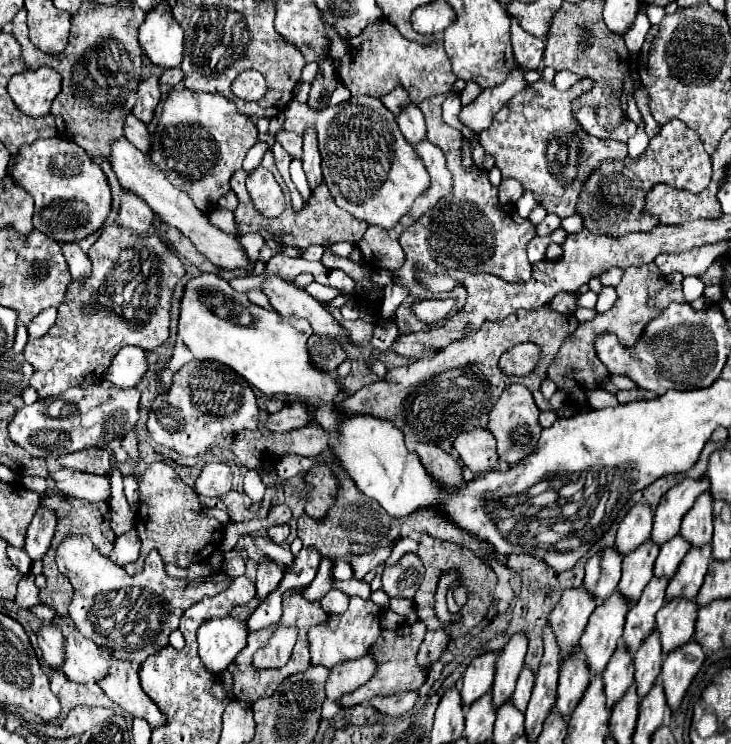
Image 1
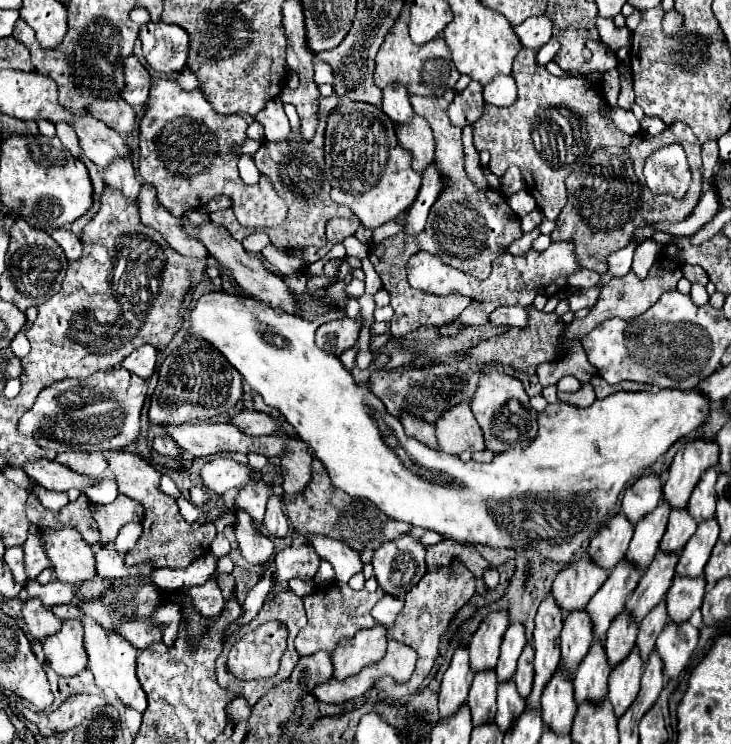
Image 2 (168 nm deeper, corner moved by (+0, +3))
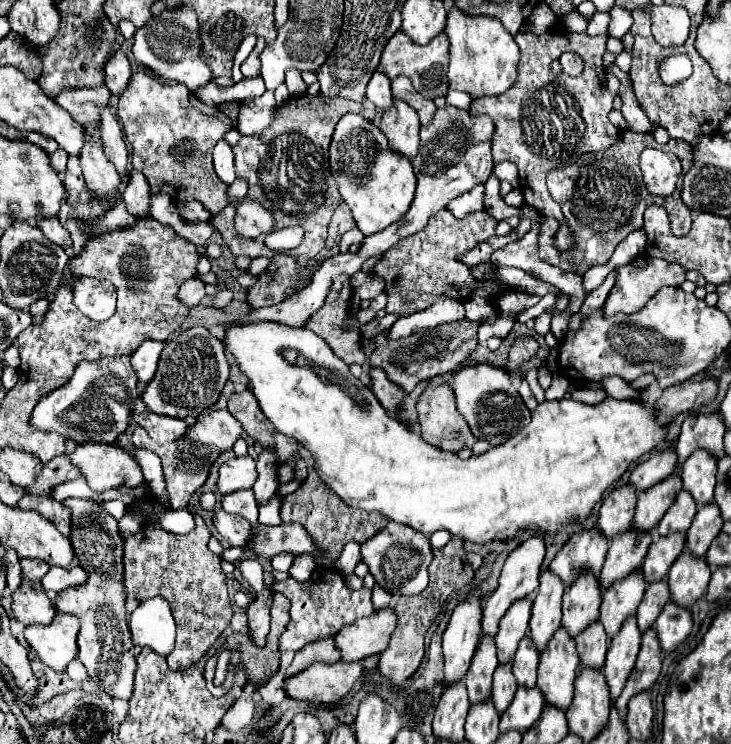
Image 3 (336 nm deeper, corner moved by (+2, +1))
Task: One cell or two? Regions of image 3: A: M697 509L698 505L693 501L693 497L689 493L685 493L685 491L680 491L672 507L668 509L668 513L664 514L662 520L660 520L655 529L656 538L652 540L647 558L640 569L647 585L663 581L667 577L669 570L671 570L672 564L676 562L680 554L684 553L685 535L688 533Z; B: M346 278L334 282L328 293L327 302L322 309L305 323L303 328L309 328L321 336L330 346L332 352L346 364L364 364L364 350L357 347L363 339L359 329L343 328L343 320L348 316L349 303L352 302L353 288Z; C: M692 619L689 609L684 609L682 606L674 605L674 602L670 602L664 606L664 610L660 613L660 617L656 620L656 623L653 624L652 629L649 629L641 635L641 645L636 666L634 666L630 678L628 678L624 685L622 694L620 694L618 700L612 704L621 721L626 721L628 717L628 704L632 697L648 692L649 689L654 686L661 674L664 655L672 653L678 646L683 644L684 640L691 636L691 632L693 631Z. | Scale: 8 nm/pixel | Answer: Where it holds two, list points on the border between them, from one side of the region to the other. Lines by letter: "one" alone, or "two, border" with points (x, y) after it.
A: two, border (685, 534), (673, 532), (668, 536), (656, 536)
B: one
C: two, border (654, 626), (658, 643), (664, 654)

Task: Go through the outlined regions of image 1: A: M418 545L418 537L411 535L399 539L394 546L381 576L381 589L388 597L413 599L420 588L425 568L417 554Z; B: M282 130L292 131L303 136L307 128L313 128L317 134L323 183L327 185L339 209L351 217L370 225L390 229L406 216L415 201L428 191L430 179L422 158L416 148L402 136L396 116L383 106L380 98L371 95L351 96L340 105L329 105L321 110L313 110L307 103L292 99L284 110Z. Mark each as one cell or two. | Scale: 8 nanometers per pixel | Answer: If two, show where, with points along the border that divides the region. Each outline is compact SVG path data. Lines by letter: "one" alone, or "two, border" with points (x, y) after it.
A: two, border (416, 552), (406, 552), (394, 564), (385, 568)
B: one

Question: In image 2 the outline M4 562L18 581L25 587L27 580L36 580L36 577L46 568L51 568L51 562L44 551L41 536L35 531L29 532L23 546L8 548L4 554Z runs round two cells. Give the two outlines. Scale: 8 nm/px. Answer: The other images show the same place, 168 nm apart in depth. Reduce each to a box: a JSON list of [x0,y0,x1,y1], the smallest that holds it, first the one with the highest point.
[[21,531,51,580],[4,546,29,587]]

